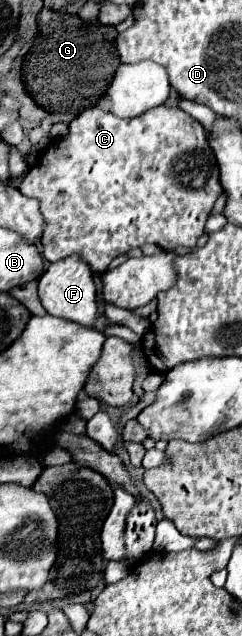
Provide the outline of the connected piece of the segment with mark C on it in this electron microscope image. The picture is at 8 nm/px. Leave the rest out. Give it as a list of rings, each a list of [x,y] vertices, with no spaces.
[[[161,105],[161,107],[155,107],[155,111],[145,111],[145,115],[139,115],[133,119],[121,119],[121,117],[115,117],[115,115],[101,111],[97,107],[89,107],[89,109],[81,111],[79,117],[75,117],[69,123],[69,133],[63,139],[55,139],[45,149],[39,151],[37,163],[23,177],[19,191],[27,197],[35,197],[41,203],[41,213],[43,213],[45,223],[47,223],[43,237],[41,237],[41,243],[43,243],[43,255],[47,261],[59,261],[59,259],[65,259],[73,253],[79,253],[91,265],[91,269],[95,273],[103,273],[115,257],[127,253],[129,249],[141,247],[145,243],[155,243],[165,251],[173,251],[179,245],[189,247],[189,249],[195,247],[197,239],[205,233],[205,221],[207,221],[207,217],[209,217],[209,213],[211,213],[211,209],[213,209],[213,205],[223,189],[219,185],[219,169],[217,169],[215,155],[205,139],[205,127],[201,127],[201,123],[197,123],[191,115],[187,115],[179,107]]]

